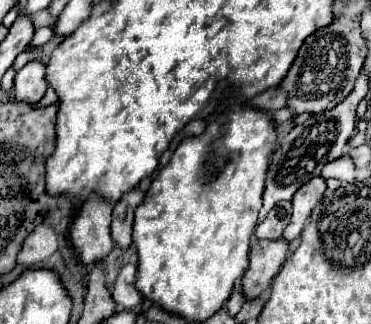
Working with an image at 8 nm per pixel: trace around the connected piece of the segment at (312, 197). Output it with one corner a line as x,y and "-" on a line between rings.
315,177
311,179
309,183
305,183
295,195
293,195
293,215
291,215
291,221
283,233
283,237
287,241
295,241
301,231
303,231
303,225
307,221
307,217
311,215
311,211
317,207
317,203
323,199
323,193
325,193
325,179
323,177

